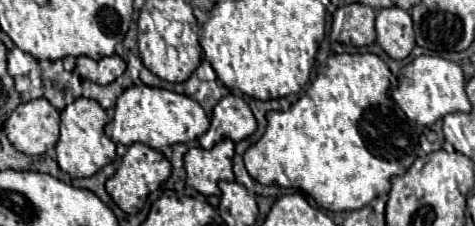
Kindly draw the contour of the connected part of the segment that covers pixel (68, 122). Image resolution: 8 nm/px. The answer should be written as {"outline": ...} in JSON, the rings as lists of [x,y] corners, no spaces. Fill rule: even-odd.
{"outline":[[[77,98],[61,112],[61,136],[55,146],[57,150],[57,162],[59,168],[73,178],[85,178],[93,176],[97,170],[101,170],[105,164],[115,160],[115,144],[105,134],[105,124],[109,122],[107,112],[89,98]]]}

